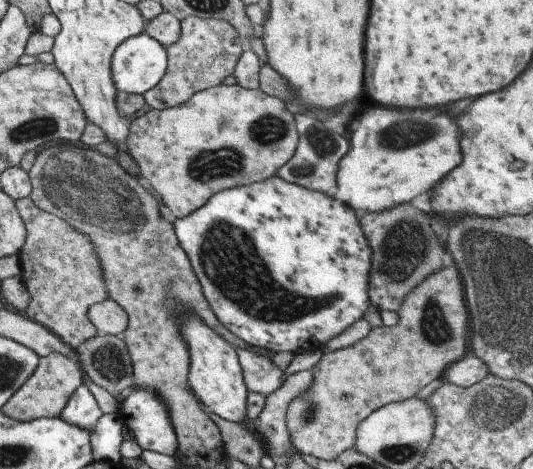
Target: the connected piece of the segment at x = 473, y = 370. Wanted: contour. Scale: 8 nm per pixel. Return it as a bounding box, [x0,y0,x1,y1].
[443,354,490,387]

